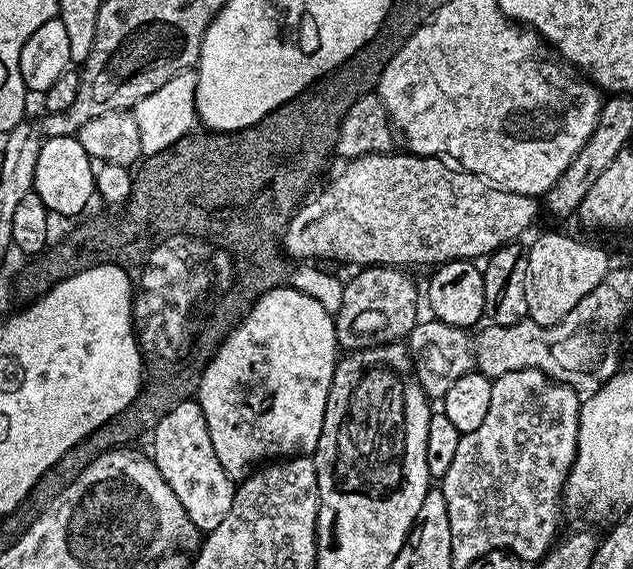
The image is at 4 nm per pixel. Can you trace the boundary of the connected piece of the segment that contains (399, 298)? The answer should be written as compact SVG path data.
M366 267L358 270L353 280L348 280L343 289L343 305L335 313L337 346L342 352L362 351L368 347L378 347L384 343L394 344L404 340L419 322L417 316L417 287L408 270L400 267Z

